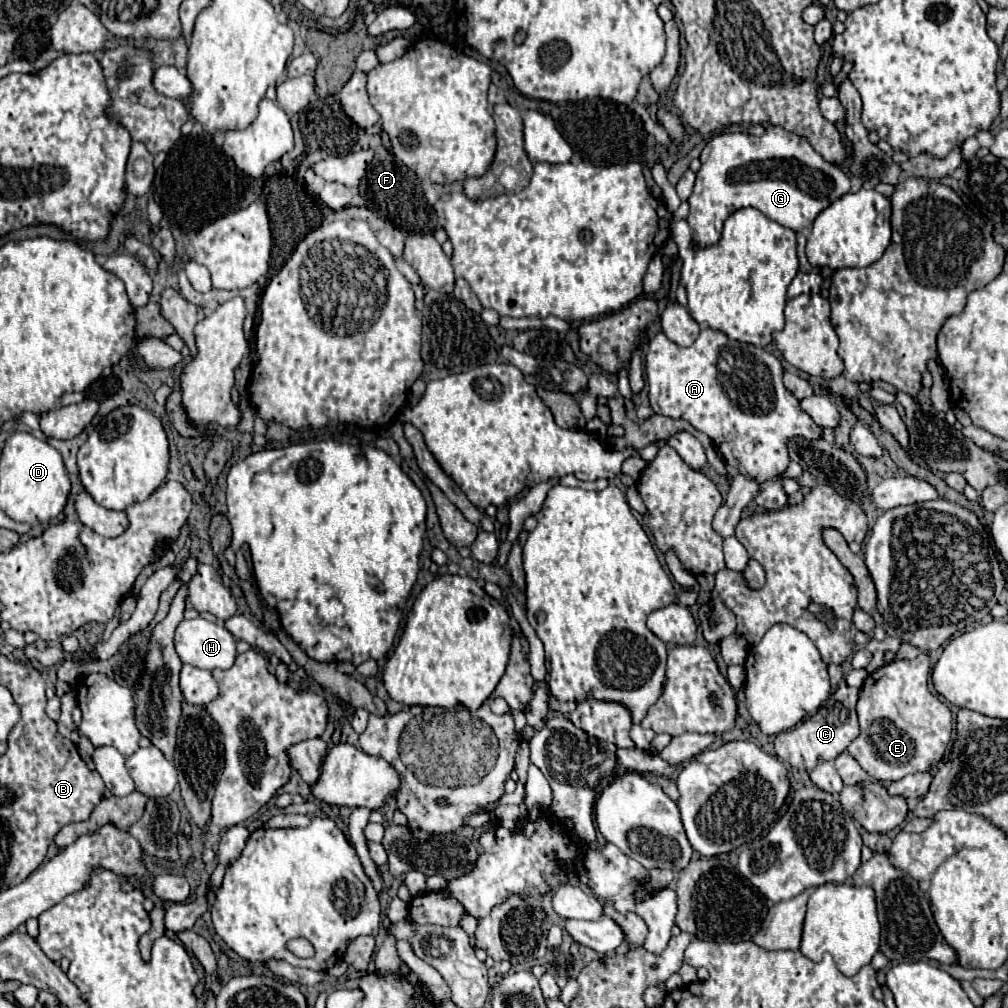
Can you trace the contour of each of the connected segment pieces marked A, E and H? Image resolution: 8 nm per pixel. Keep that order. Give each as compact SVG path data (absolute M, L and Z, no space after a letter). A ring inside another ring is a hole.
M712 328L702 330L698 340L688 348L678 346L660 332L650 342L646 354L646 382L652 410L670 418L684 418L696 430L708 434L726 462L728 480L732 482L738 474L756 480L760 490L754 502L766 510L780 510L788 504L788 494L782 488L784 472L790 464L788 440L794 436L820 440L824 436L822 428L814 424L814 420L800 408L800 402L782 384L782 372L784 370L780 360L764 348L742 344L738 340L728 340L724 332Z
M918 654L914 660L896 660L868 674L860 688L858 718L860 736L848 744L848 754L876 782L896 782L908 774L926 772L938 764L952 738L950 708L928 690L930 656Z
M204 618L182 620L176 628L174 646L184 664L204 670L226 670L236 658L234 636L222 624Z

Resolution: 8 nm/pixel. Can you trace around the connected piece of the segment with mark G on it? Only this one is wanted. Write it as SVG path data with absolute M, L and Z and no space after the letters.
M768 126L764 136L750 136L740 132L726 132L714 136L706 148L700 154L700 170L696 174L696 184L692 190L692 196L688 198L690 214L688 224L692 228L692 244L698 248L714 246L722 236L722 224L724 220L740 210L740 208L756 208L762 214L766 214L770 220L792 228L796 232L802 232L812 226L816 216L826 210L832 202L842 198L850 192L850 178L832 162L826 162L814 148L808 144L806 138L786 132L780 126Z

